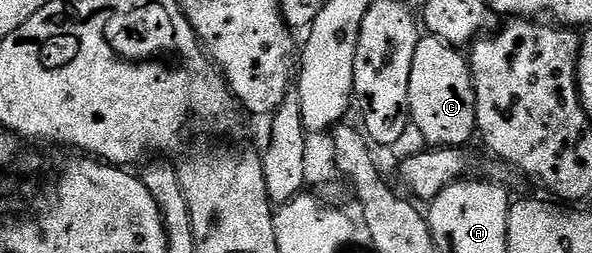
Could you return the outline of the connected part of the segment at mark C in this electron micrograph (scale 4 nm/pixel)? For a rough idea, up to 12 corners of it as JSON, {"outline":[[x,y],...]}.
{"outline":[[426,34],[411,61],[409,117],[433,149],[478,134],[473,74]]}

